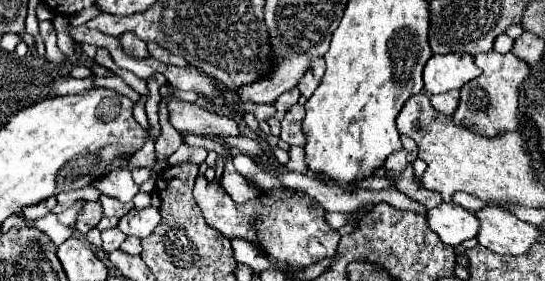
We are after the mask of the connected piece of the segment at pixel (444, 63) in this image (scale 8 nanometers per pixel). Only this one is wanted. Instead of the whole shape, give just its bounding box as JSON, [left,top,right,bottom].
[423,53,481,93]

